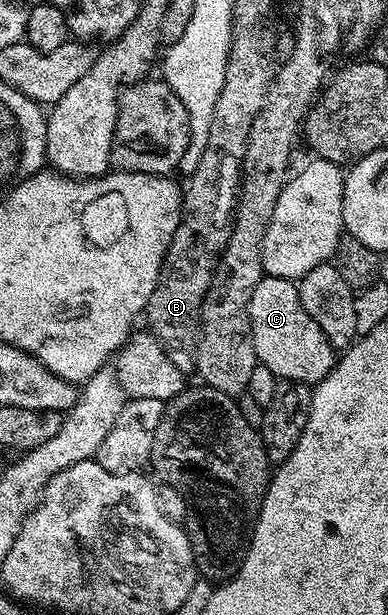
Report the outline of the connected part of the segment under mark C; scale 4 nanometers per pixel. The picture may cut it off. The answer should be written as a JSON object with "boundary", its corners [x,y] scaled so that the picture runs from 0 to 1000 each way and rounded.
{"boundary":[[[698,447],[675,450],[668,463],[657,463],[657,476],[647,476],[642,520],[662,589],[698,600],[716,618],[812,626],[853,607],[863,566],[843,554],[832,535],[822,535],[822,528],[781,502],[758,455]]]}

